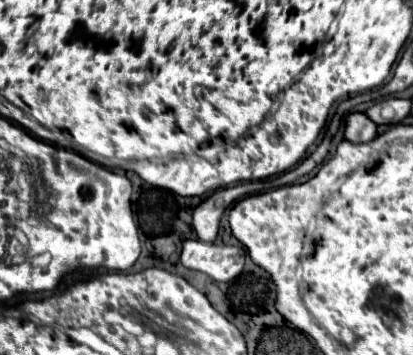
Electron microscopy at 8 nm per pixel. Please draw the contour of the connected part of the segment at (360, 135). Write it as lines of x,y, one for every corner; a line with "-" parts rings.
362,112
348,114
346,134
344,134
346,140
350,140
352,144
364,144
374,140
374,136
376,136
376,124
370,118
366,118
366,114

